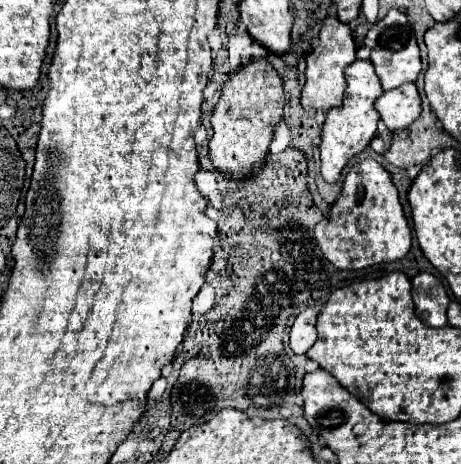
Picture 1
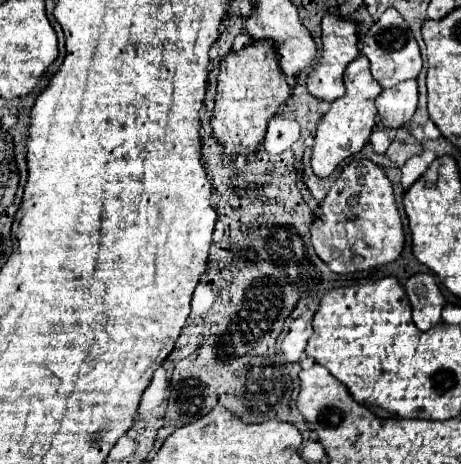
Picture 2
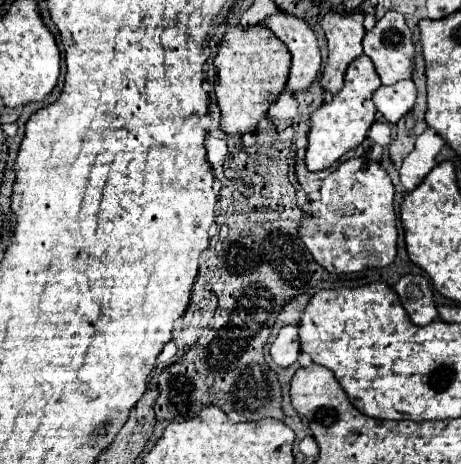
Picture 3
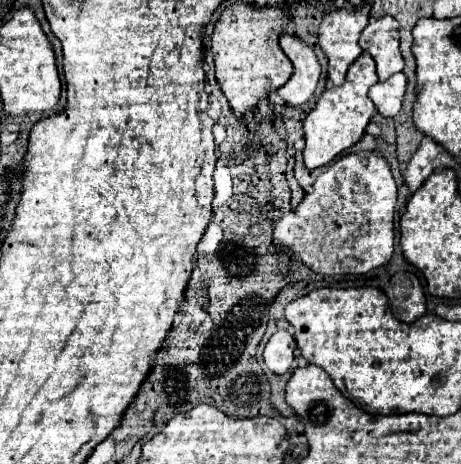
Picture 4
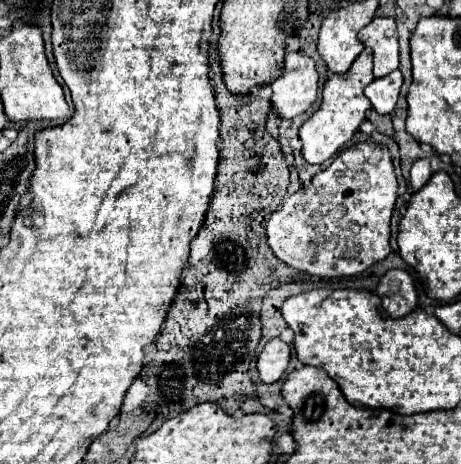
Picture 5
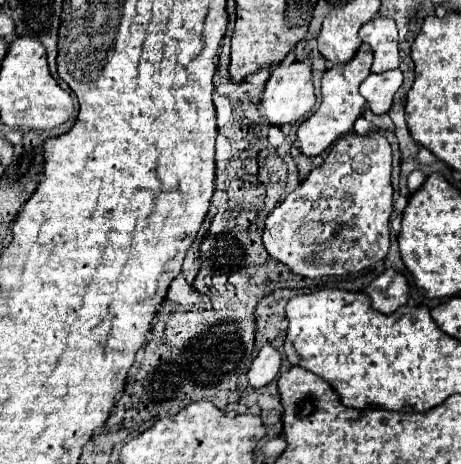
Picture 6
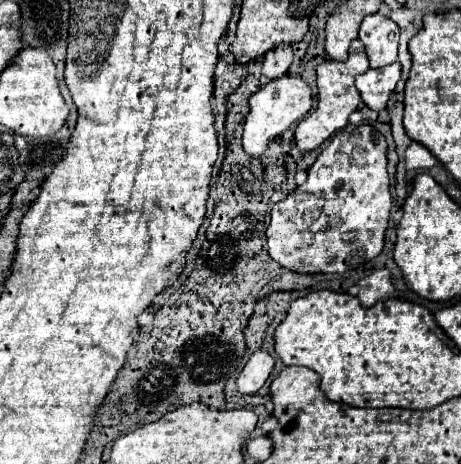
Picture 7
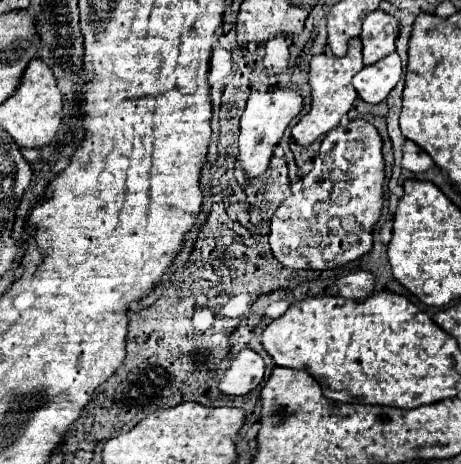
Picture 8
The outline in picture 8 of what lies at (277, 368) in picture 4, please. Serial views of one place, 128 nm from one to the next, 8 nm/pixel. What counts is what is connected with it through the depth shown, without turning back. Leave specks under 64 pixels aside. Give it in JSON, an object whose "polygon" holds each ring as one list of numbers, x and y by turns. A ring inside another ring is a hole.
{"polygon":[[242,348,230,360,228,368,222,374,218,390,224,394,242,396,254,390,264,378,264,360,250,348]]}

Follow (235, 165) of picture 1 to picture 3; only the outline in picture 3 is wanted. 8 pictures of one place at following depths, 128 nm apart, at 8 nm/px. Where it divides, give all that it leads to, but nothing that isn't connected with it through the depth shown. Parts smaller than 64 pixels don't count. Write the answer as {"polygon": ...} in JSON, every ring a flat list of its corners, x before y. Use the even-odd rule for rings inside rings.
{"polygon":[[260,22,256,26,228,26,218,54,214,58,216,66,216,98,222,110,222,130,226,134,246,134,254,132,258,122,266,116,268,106,278,98,288,82,288,48,272,36,272,32]]}

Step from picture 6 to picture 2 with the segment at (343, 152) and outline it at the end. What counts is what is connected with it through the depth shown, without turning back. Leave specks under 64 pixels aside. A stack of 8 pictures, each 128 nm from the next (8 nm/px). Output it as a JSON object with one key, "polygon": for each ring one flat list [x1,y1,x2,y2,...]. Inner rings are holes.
{"polygon":[[352,160,346,164,310,226,312,246,322,262,336,274,368,270,394,262,404,248,404,228,398,214,392,184,384,170,372,160]]}

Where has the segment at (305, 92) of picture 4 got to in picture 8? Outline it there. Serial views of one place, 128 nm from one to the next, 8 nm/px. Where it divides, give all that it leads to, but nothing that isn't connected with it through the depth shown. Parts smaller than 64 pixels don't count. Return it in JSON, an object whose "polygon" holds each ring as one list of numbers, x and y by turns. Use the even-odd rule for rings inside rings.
{"polygon":[[274,88,268,92,252,92,246,104,246,110,240,118,240,164,246,174,246,178,252,182,258,176,262,176,268,170,274,146,280,142,286,126,292,122,294,116,298,116,302,110,302,96,298,90,292,88]]}

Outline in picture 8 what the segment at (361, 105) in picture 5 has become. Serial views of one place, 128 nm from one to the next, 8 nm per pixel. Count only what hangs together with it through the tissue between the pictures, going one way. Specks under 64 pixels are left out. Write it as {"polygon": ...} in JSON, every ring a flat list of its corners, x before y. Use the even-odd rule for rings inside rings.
{"polygon":[[352,38,348,44,346,56,328,56,328,54,318,54,310,62,310,74,308,74,308,84,312,90,312,104,308,114,300,118,296,126,292,126,292,136,300,146,310,146,316,138,322,134,330,132,332,128,338,126,340,118,352,108,356,100,356,92,352,86,352,76,364,68,362,64,362,42,358,38]]}

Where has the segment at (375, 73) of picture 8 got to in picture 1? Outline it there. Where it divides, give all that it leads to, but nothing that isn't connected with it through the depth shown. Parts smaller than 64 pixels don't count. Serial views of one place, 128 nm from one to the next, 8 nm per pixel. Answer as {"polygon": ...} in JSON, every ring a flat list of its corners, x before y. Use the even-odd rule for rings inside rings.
{"polygon":[[412,82,384,92,376,100,376,110,390,130,408,128,420,116,420,96]]}

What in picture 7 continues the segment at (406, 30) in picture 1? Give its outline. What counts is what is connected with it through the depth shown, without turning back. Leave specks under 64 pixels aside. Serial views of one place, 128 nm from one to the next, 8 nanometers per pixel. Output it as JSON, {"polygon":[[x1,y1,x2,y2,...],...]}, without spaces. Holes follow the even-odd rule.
{"polygon":[[368,14,362,20,358,38,364,42,370,68,382,68,396,62,398,56,398,36,400,28,380,14]]}

